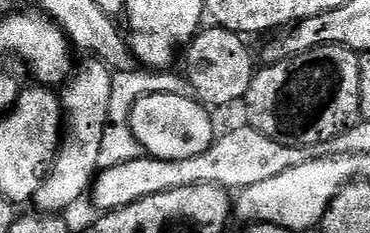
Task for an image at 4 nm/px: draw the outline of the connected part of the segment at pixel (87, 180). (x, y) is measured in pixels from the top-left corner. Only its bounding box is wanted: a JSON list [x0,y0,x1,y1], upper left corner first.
[32,59,116,214]

